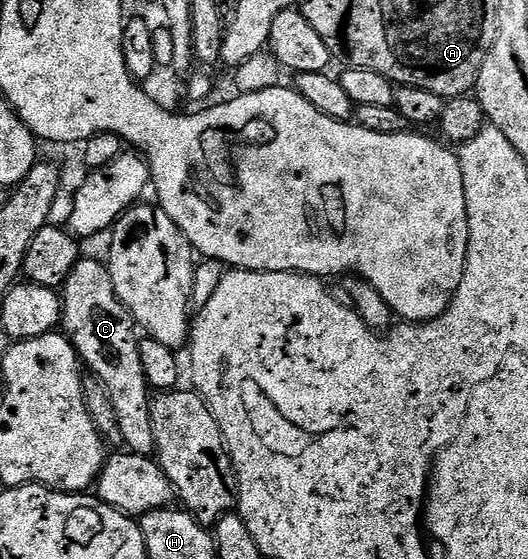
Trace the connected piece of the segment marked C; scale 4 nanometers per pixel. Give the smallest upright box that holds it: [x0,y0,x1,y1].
[61,258,155,455]

